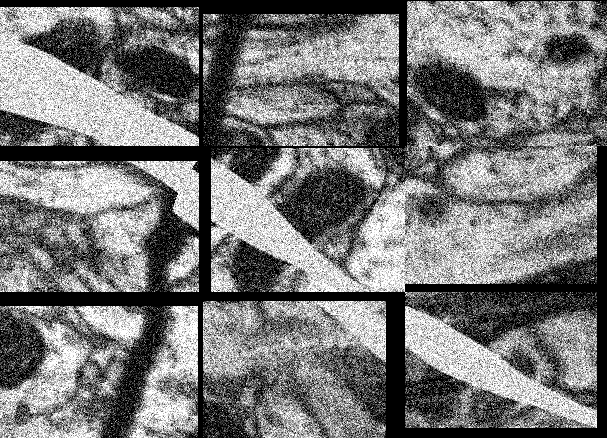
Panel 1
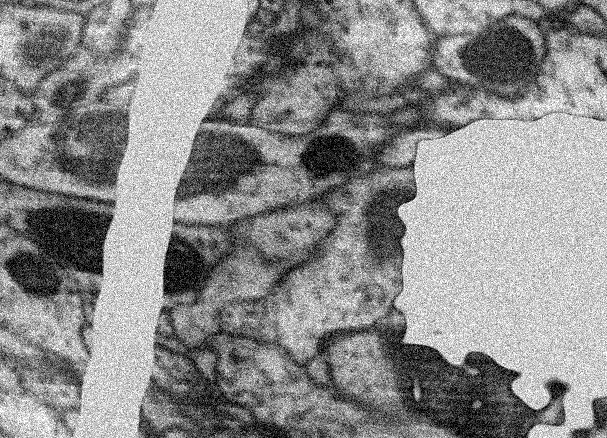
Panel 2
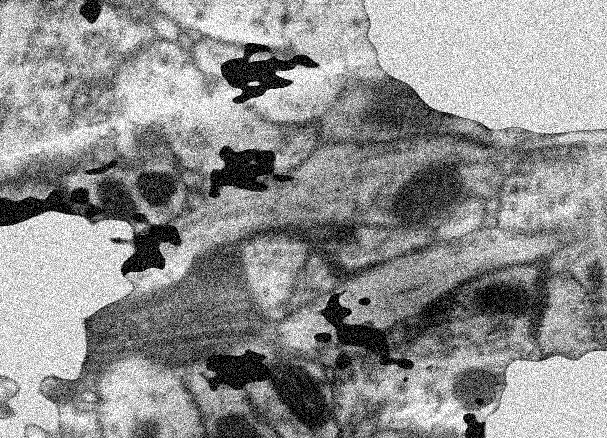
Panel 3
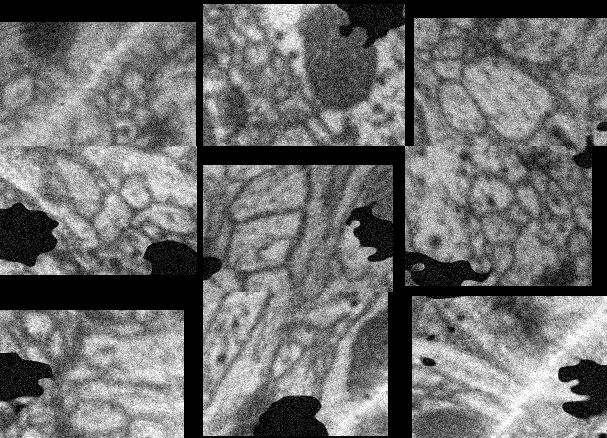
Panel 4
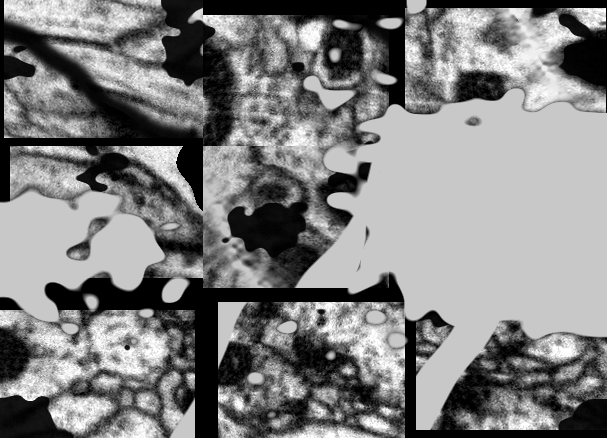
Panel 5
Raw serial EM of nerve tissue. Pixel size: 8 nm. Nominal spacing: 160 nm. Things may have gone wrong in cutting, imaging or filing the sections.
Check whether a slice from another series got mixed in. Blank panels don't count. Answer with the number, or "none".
4

